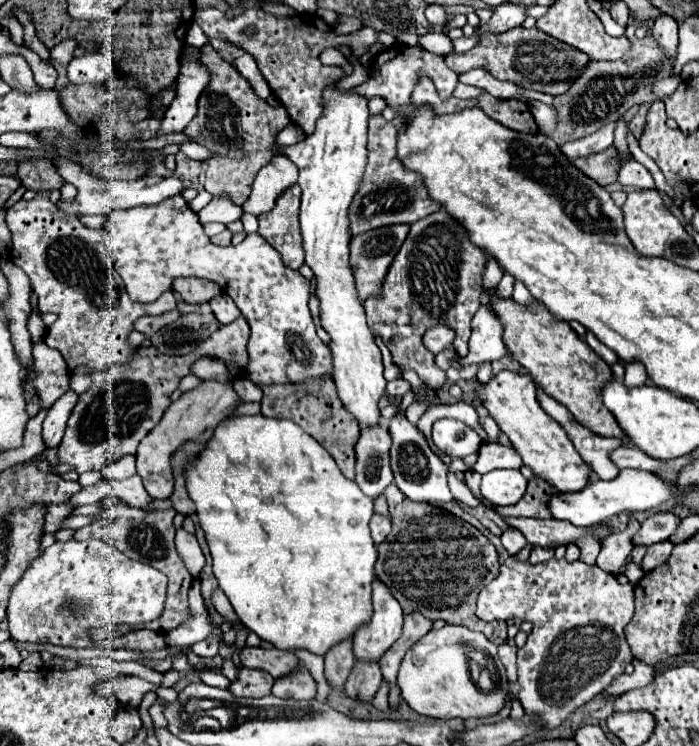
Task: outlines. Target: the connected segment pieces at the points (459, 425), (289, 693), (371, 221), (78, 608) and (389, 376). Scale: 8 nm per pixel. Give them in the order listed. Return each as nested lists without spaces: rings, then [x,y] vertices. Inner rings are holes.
[[[443,418],[433,424],[433,444],[451,458],[465,458],[479,450],[481,436],[461,420]]]
[[[301,664],[295,674],[289,674],[287,678],[278,678],[272,687],[272,694],[279,698],[293,698],[293,700],[313,700],[317,692],[315,680],[307,672],[307,668]]]
[[[399,114],[393,120],[369,120],[369,164],[365,168],[365,176],[361,182],[359,192],[353,198],[351,204],[351,234],[363,234],[381,226],[391,226],[391,224],[413,224],[419,218],[425,218],[431,212],[437,212],[441,208],[439,202],[435,202],[427,186],[423,182],[423,176],[417,174],[415,170],[409,170],[407,166],[401,164],[397,158],[397,136],[399,132],[409,124],[409,118]]]
[[[69,540],[55,542],[45,548],[45,552],[29,566],[27,574],[21,578],[19,586],[11,592],[11,602],[7,608],[9,632],[17,642],[37,642],[37,644],[55,644],[71,648],[89,648],[95,642],[89,636],[91,628],[105,628],[109,624],[129,624],[143,626],[151,620],[157,620],[163,612],[167,598],[167,576],[149,564],[137,562],[105,544],[103,540]]]
[[[381,344],[379,348],[383,352],[383,366],[385,366],[385,372],[383,374],[385,374],[385,380],[397,380],[397,378],[401,378],[401,370],[395,370],[395,364],[391,362],[391,354],[385,348],[385,344]]]

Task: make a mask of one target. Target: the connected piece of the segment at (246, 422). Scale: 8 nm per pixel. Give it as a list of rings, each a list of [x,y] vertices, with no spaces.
[[[261,414],[257,416],[241,416],[241,418],[227,418],[221,422],[221,426],[211,436],[209,446],[203,450],[201,456],[197,456],[195,462],[191,462],[185,470],[187,478],[187,490],[191,500],[197,506],[197,516],[201,522],[201,528],[205,530],[205,538],[213,556],[213,574],[219,580],[219,588],[227,594],[235,614],[239,620],[255,632],[261,640],[271,642],[277,650],[309,650],[317,656],[325,656],[335,644],[353,638],[353,634],[367,622],[371,622],[373,606],[371,606],[371,582],[373,582],[373,566],[377,560],[377,548],[369,534],[369,520],[375,514],[373,512],[373,498],[365,496],[359,486],[353,480],[343,478],[335,462],[331,462],[331,456],[315,438],[311,438],[301,426],[295,426],[291,420],[277,420],[277,418],[265,418]]]

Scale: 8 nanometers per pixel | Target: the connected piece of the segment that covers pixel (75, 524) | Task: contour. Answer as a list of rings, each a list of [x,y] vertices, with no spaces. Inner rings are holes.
[[[71,516],[69,520],[65,520],[63,528],[73,528],[73,530],[77,530],[77,528],[83,528],[83,526],[91,524],[93,520],[95,520],[93,516]]]

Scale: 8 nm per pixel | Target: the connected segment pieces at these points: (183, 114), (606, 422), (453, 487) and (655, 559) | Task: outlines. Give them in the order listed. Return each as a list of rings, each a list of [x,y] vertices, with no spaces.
[[[183,56],[177,82],[179,82],[177,96],[171,102],[171,106],[167,108],[167,114],[161,122],[159,136],[171,134],[171,132],[183,132],[187,122],[191,122],[191,118],[195,116],[199,94],[203,92],[203,88],[209,82],[209,74],[207,74],[205,66],[199,62],[199,56],[197,56],[197,60],[189,60],[187,56]]]
[[[495,294],[489,296],[489,304],[505,326],[503,340],[511,358],[529,372],[533,382],[563,404],[585,428],[605,438],[621,438],[623,446],[629,446],[627,434],[617,426],[617,420],[611,418],[611,410],[607,410],[601,400],[601,388],[613,380],[609,364],[599,358],[565,320],[551,316],[543,304],[521,306],[513,298],[501,300]]]
[[[449,470],[447,478],[449,478],[449,490],[451,490],[451,494],[453,494],[455,500],[459,500],[459,502],[463,502],[467,506],[479,506],[479,500],[469,492],[469,488],[465,486],[465,482],[457,480],[457,476],[455,476],[453,470]]]
[[[669,540],[659,542],[659,544],[651,544],[647,548],[645,558],[643,558],[643,572],[651,572],[653,568],[665,564],[667,558],[669,558],[669,554],[671,554],[671,550],[673,550],[673,544]]]

